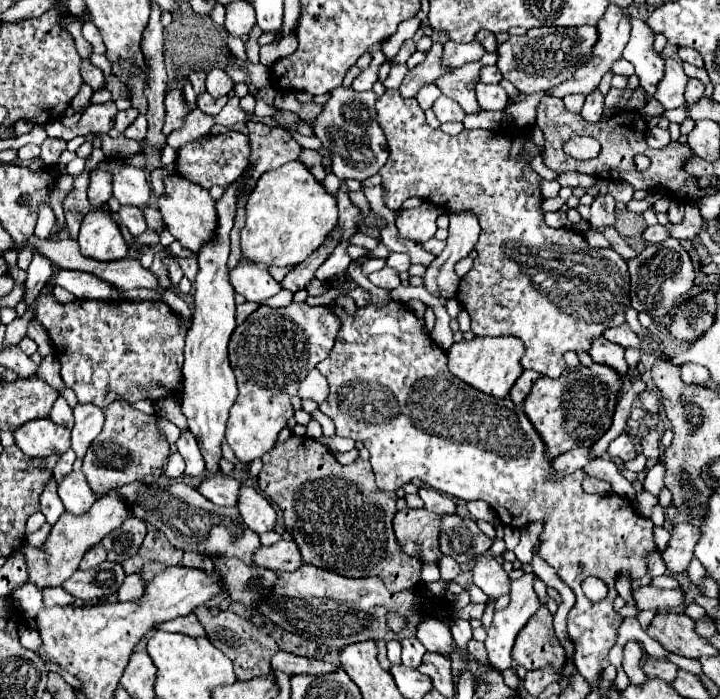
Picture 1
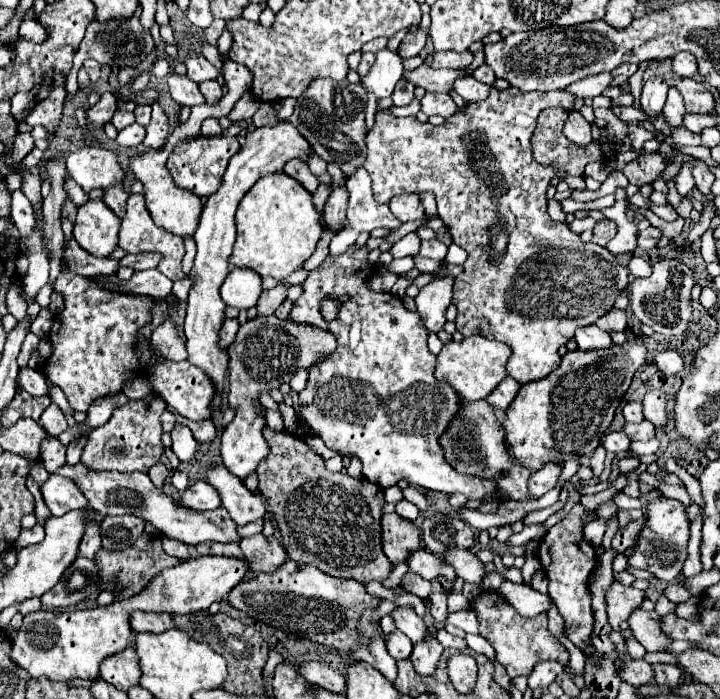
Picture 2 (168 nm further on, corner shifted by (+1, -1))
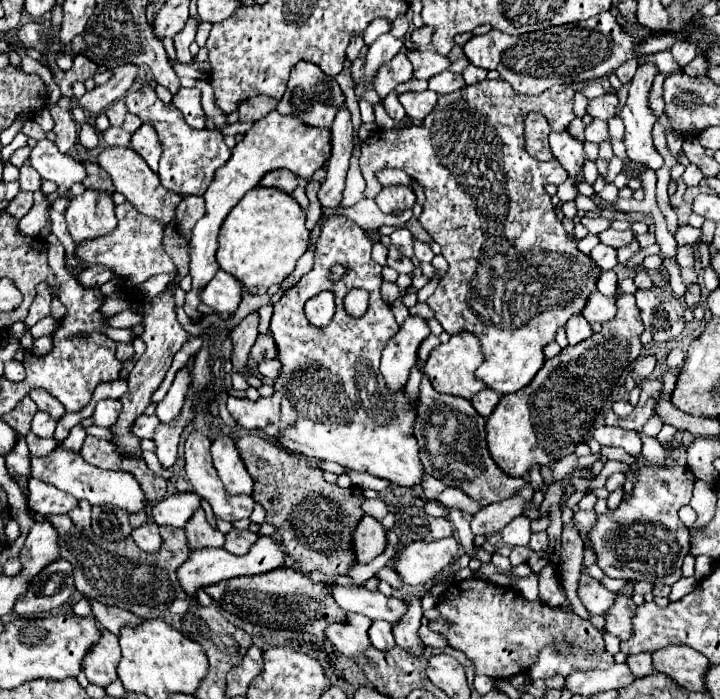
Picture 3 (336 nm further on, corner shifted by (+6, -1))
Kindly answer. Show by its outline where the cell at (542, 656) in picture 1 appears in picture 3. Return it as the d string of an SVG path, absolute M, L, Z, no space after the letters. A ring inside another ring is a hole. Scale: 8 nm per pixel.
M480 578L452 582L440 596L436 608L440 610L440 620L430 624L430 628L440 632L452 648L464 652L474 662L476 674L484 674L494 680L506 680L520 672L528 672L540 650L558 642L578 646L586 652L606 650L600 630L574 612L548 608L542 602L530 602L512 588L500 588Z

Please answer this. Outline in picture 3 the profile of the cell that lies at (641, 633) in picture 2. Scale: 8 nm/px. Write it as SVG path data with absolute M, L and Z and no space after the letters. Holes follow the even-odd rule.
M620 594L614 606L604 614L606 630L618 636L620 640L628 640L628 636L632 636L632 612L636 612L634 600Z

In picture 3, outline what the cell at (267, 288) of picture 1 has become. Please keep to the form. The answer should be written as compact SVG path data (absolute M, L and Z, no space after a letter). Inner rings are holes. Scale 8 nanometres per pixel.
M218 270L214 280L204 286L202 300L218 314L234 314L242 300L242 288L240 280L224 270Z

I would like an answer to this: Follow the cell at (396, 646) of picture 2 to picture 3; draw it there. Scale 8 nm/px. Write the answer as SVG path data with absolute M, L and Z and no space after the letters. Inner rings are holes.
M372 622L368 636L370 636L372 646L382 652L388 652L388 648L396 646L394 636L392 636L392 626L388 622Z

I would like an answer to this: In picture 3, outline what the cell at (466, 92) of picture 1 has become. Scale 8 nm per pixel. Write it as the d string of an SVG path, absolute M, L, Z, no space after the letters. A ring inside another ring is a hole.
M398 54L392 62L384 64L376 76L376 92L384 98L390 94L398 84L412 80L412 64L406 54Z

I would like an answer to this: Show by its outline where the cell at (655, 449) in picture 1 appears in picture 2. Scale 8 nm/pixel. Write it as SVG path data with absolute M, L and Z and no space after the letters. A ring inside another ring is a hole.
M643 420L639 424L631 424L631 422L625 422L623 426L625 434L631 438L631 440L649 440L655 436L655 426L649 422L649 420Z

